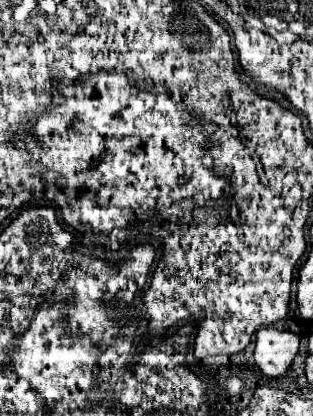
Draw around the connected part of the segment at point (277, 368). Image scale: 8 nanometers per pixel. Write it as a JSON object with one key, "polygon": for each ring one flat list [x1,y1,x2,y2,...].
{"polygon":[[264,327,259,330,256,337,254,360,265,376,279,378,289,369,289,365,292,365,297,354,297,349,289,349,290,344,295,344,292,338,291,332,274,327]]}

